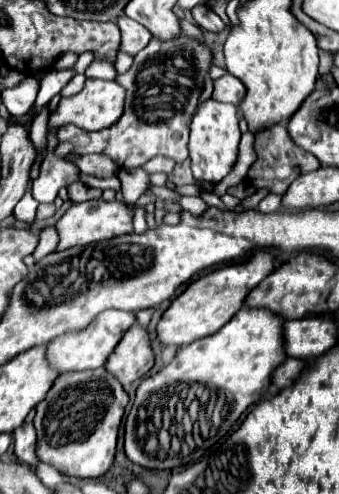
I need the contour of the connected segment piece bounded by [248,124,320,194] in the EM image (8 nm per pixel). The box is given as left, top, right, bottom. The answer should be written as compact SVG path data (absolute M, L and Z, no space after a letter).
M278 124L262 134L256 136L256 142L254 142L254 148L256 148L256 154L258 154L258 160L252 164L250 172L248 172L248 182L254 184L256 188L268 188L270 192L274 194L284 194L288 190L288 186L302 174L308 174L312 170L318 170L320 168L320 162L314 154L308 154L306 150L298 148L286 126L284 124Z

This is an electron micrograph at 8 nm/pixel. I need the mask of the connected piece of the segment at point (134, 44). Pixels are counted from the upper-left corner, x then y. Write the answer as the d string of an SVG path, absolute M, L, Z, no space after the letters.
M128 16L118 18L118 28L120 28L120 34L122 34L120 50L130 54L130 56L136 56L152 38L144 26L140 26L138 22L134 22Z

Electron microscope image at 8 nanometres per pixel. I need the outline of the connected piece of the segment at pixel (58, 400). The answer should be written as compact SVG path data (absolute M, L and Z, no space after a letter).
M104 368L62 374L36 406L36 456L66 476L98 478L106 474L114 462L118 428L128 400L122 384Z

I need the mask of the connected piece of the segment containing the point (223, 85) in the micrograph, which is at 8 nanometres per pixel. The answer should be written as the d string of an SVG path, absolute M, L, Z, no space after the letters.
M224 74L222 78L214 80L214 94L212 94L212 98L218 100L218 102L228 102L228 104L238 106L238 102L244 98L244 94L246 94L244 84L232 74Z

